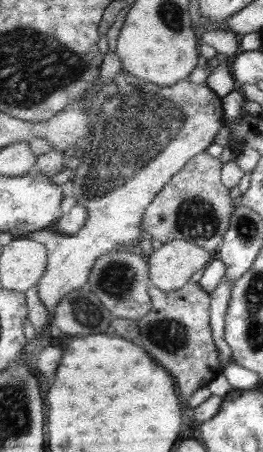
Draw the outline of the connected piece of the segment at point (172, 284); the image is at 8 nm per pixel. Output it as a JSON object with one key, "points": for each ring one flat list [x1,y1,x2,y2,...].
{"points":[[172,240,147,258,149,282,161,291,179,290,194,273,205,269,213,256,196,244]]}

